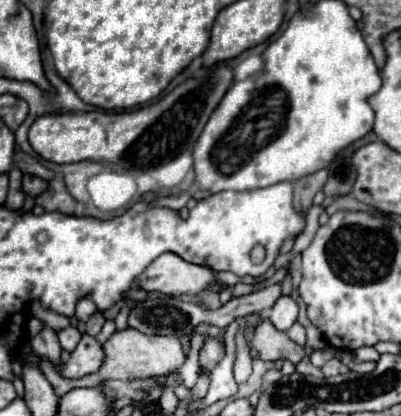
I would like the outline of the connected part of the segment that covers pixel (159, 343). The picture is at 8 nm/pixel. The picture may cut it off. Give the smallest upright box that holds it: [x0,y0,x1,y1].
[53,329,185,397]

